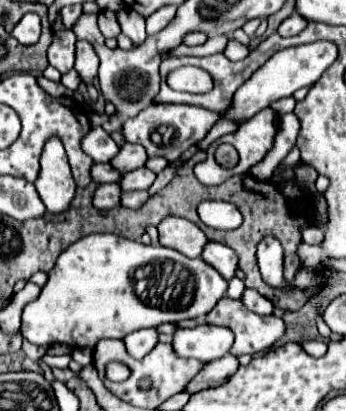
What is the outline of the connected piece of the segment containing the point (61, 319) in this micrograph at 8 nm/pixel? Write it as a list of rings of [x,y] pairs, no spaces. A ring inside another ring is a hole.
[[[89,234],[59,254],[39,298],[23,308],[21,334],[31,344],[43,348],[55,342],[71,348],[91,348],[103,338],[125,338],[129,332],[153,328],[163,322],[201,318],[215,308],[215,304],[225,296],[225,290],[227,280],[199,258],[191,260],[177,250],[153,244],[145,246],[135,240],[119,238],[117,234]]]

